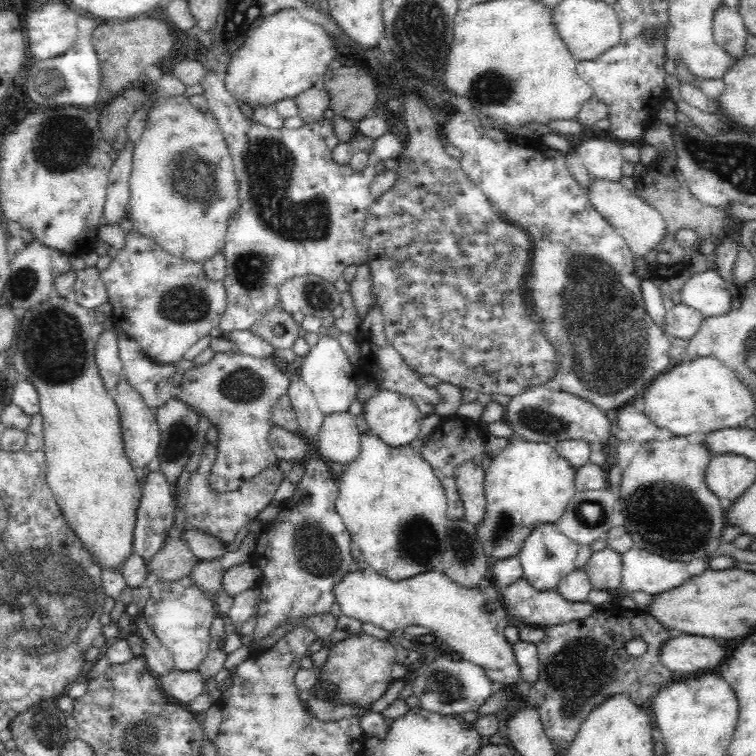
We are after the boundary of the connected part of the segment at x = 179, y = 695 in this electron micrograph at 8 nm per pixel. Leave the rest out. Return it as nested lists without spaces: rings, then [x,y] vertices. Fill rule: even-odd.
[[[172,669],[158,678],[163,692],[175,703],[188,706],[196,696],[205,690],[204,679],[198,671]]]

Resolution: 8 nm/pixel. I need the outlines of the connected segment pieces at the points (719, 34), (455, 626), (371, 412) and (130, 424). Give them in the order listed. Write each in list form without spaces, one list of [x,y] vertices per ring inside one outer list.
[[[720,6],[714,12],[712,26],[716,44],[719,44],[732,60],[738,61],[747,55],[744,44],[749,32],[738,10]]]
[[[366,568],[348,572],[342,579],[333,592],[334,602],[338,602],[344,616],[370,622],[392,634],[402,634],[408,626],[430,628],[430,641],[439,643],[439,652],[456,652],[461,660],[482,667],[495,687],[516,686],[522,680],[513,644],[504,635],[508,613],[501,592],[492,584],[463,588],[440,569],[394,581]]]
[[[384,389],[363,402],[363,415],[369,431],[392,448],[408,447],[416,440],[424,418],[411,398]]]
[[[122,377],[114,390],[109,390],[111,398],[115,400],[120,415],[120,426],[124,442],[125,454],[132,466],[140,472],[151,460],[157,458],[161,444],[158,423],[156,424],[155,410],[151,409],[128,381]]]

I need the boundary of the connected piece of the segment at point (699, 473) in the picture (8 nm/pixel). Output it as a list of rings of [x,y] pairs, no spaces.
[[[676,435],[672,437],[671,440],[666,440],[666,442],[652,440],[648,442],[644,448],[636,452],[626,470],[622,472],[619,497],[616,502],[616,506],[620,509],[620,512],[624,514],[624,527],[626,527],[628,533],[632,535],[632,541],[634,541],[634,546],[632,546],[632,548],[642,548],[642,550],[648,550],[648,552],[651,553],[654,552],[654,554],[660,555],[666,560],[677,560],[689,563],[690,560],[694,560],[694,558],[706,557],[718,547],[721,532],[726,525],[726,503],[719,499],[716,494],[710,490],[710,487],[706,486],[706,481],[704,480],[706,468],[708,468],[710,458],[712,458],[713,455],[713,452],[710,451],[705,444],[702,444],[702,442],[688,442],[686,435]]]

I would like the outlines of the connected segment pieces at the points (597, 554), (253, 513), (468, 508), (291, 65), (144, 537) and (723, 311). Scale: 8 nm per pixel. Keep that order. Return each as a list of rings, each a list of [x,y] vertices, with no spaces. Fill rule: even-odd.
[[[610,547],[594,551],[583,569],[594,589],[611,591],[620,588],[622,557]]]
[[[206,442],[204,450],[200,450],[199,453],[201,454],[199,466],[196,471],[191,473],[185,487],[178,492],[178,497],[182,502],[189,526],[215,536],[228,544],[236,538],[240,528],[255,519],[258,513],[262,512],[274,500],[274,494],[278,490],[280,482],[285,479],[284,474],[276,462],[271,467],[259,472],[254,478],[242,483],[232,492],[224,492],[220,496],[210,495],[207,492],[206,478],[217,458],[217,444]]]
[[[464,461],[454,469],[455,481],[464,503],[463,519],[478,526],[485,513],[485,471],[474,461]]]
[[[294,8],[279,9],[272,16],[264,18],[264,22],[254,28],[246,42],[232,54],[225,75],[225,87],[230,94],[250,108],[257,106],[273,106],[278,100],[296,98],[300,92],[314,87],[314,83],[328,70],[328,65],[336,56],[334,36],[321,25],[312,23],[302,17]]]
[[[150,471],[147,479],[141,488],[141,499],[137,510],[133,530],[132,552],[139,554],[148,565],[152,556],[162,548],[164,541],[172,534],[174,528],[174,498],[171,491],[171,484],[166,480],[162,471]]]
[[[713,269],[691,275],[680,290],[681,303],[698,310],[704,318],[725,316],[733,310],[726,281]]]

